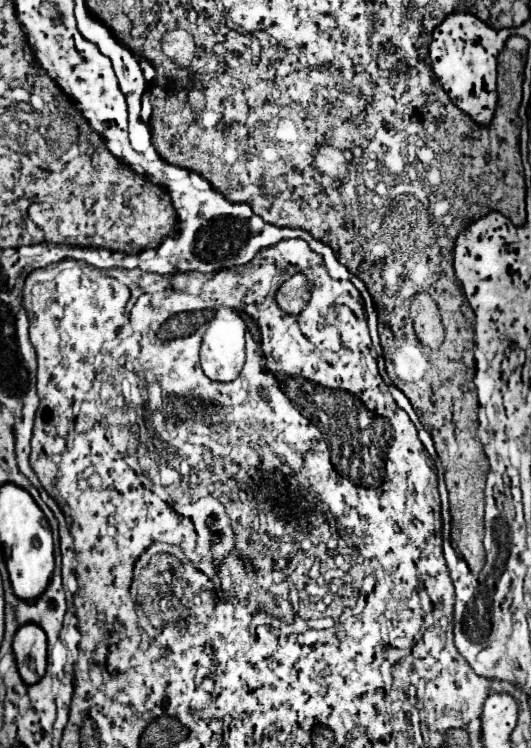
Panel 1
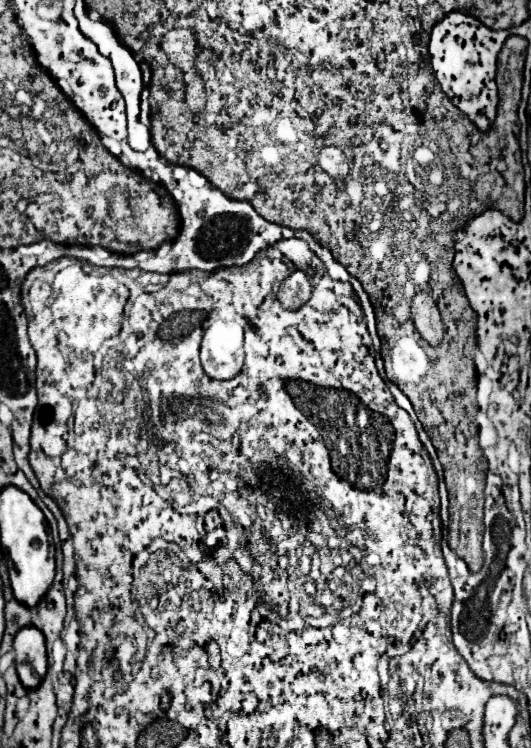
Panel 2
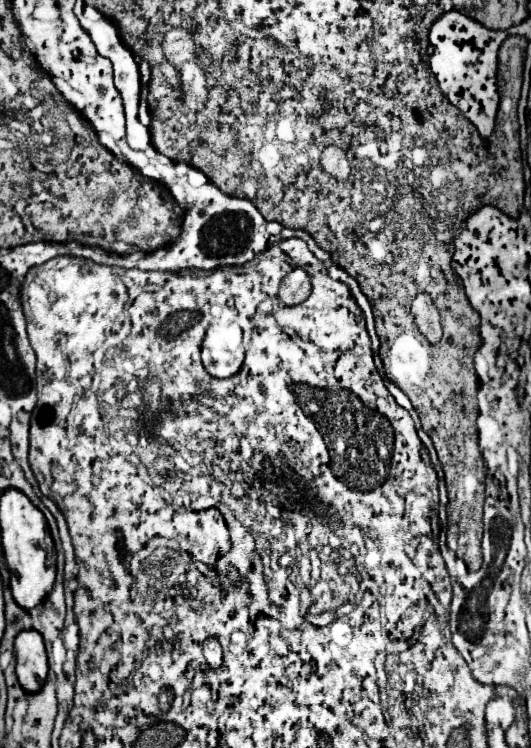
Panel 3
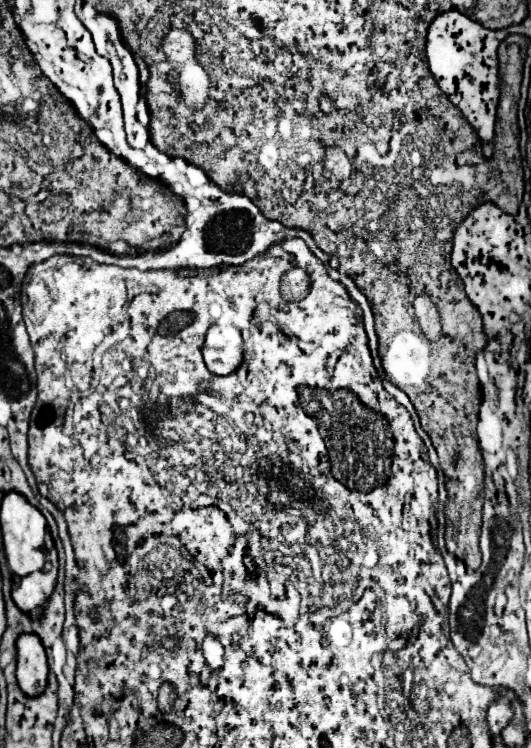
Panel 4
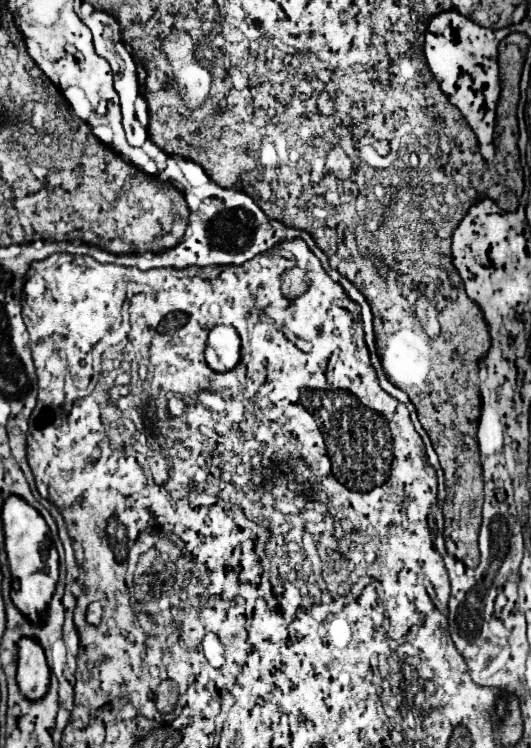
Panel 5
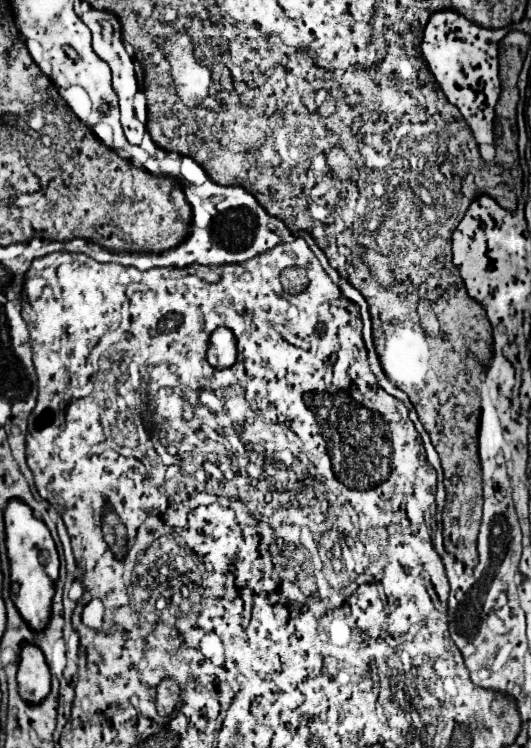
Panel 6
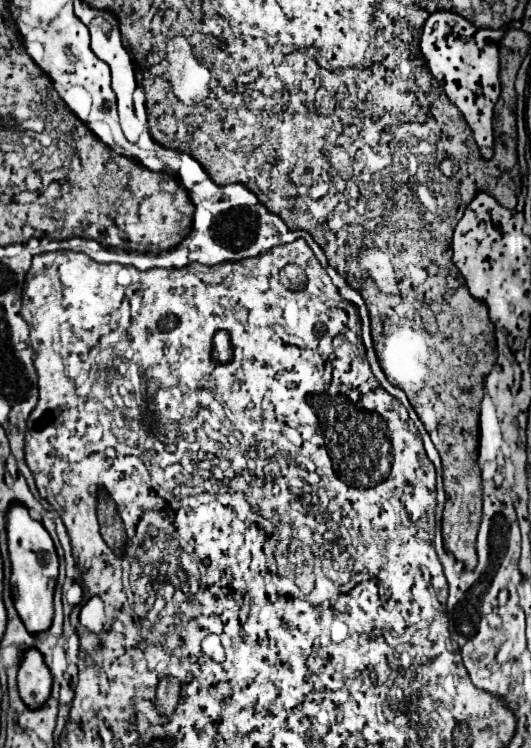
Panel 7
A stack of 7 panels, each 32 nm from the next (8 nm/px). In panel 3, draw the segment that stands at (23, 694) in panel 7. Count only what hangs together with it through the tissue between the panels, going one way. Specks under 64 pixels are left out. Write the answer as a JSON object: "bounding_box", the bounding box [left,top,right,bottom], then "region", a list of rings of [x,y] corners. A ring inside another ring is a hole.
{"bounding_box":[16,630,48,694],"region":[[[24,630],[16,636],[16,676],[24,692],[34,694],[44,686],[48,674],[46,650],[42,636],[34,630]]]}

